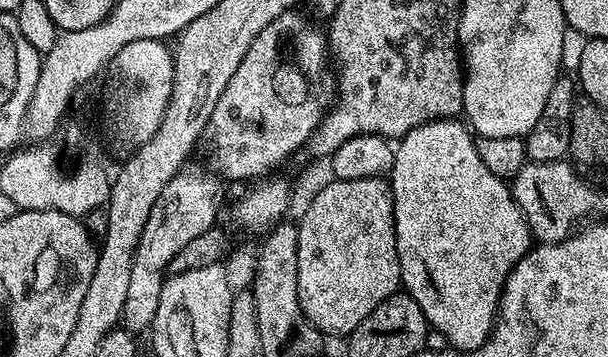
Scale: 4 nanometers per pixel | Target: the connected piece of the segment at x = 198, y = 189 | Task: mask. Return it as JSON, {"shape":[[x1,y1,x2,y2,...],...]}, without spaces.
{"shape":[[183,168,168,182,164,192,152,204,152,212,148,212,148,224,144,224,144,232,140,236,140,244,136,248,136,256,132,260,132,277,128,283,128,300,124,300,121,325,131,332,150,330,154,325,154,317,160,304,162,283,170,269,172,256,196,240,204,232,215,229,218,209,222,206,222,186,213,173,201,174,198,170]]}

